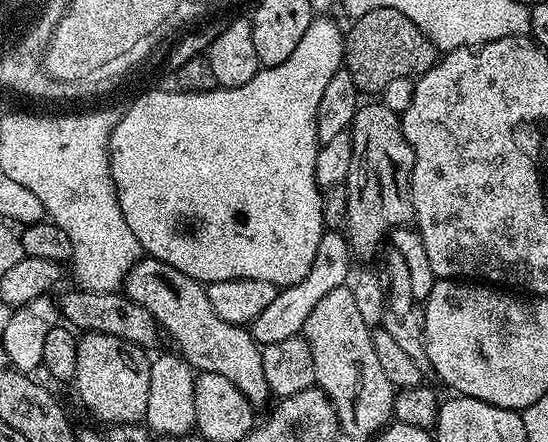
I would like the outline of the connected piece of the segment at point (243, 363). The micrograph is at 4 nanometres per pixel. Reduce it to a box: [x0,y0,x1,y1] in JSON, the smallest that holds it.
[123,257,270,405]

